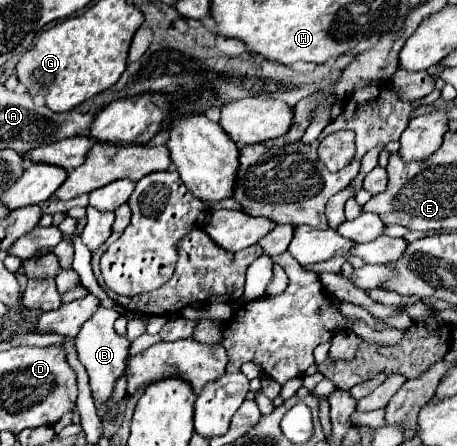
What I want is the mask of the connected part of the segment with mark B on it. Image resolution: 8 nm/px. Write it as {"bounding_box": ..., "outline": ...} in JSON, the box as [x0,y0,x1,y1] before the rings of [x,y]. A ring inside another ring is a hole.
{"bounding_box":[75,305,129,405],"outline":[[[103,305],[95,311],[95,315],[91,315],[91,319],[81,327],[81,331],[77,333],[77,341],[75,341],[75,349],[79,355],[79,361],[83,363],[83,367],[87,369],[89,375],[89,385],[91,385],[91,393],[95,399],[95,405],[103,405],[111,393],[113,393],[113,383],[115,379],[123,373],[125,369],[125,357],[129,351],[129,341],[127,337],[119,337],[113,331],[113,323],[119,317],[117,311],[113,309],[105,309]]]}

